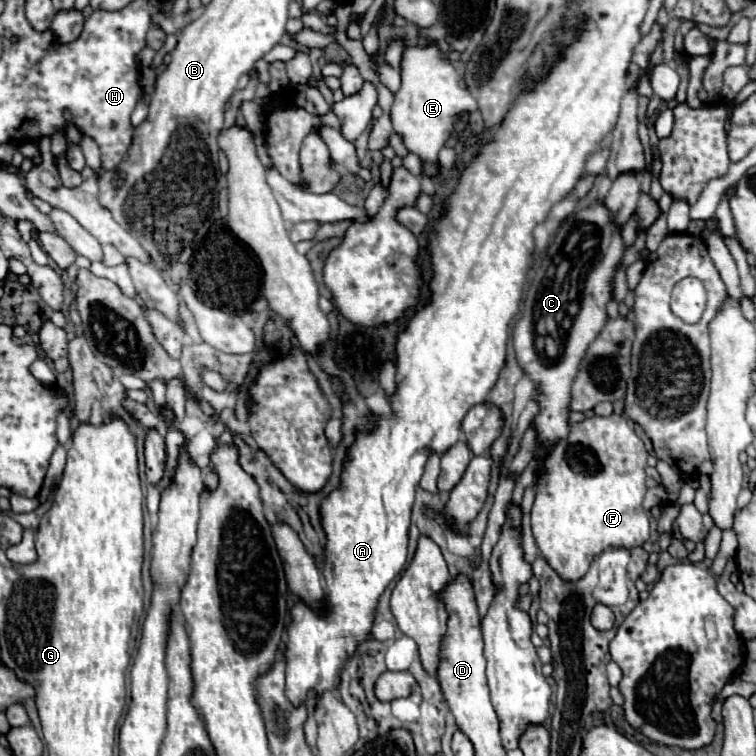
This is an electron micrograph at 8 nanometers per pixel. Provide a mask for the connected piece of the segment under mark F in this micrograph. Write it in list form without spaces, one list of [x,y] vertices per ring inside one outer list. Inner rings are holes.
[[[615,413],[609,417],[595,415],[591,419],[573,423],[569,435],[555,443],[535,483],[537,495],[531,511],[531,527],[539,551],[561,577],[577,581],[587,573],[591,561],[607,547],[615,545],[631,549],[649,539],[649,519],[643,509],[643,497],[647,491],[645,465],[647,449],[643,441],[637,437],[627,419]]]

